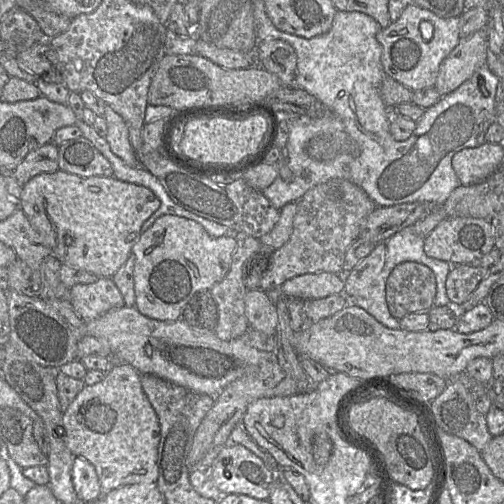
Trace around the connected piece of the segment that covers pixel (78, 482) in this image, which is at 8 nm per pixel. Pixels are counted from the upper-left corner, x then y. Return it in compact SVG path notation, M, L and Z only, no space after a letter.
M75 457L71 478L79 503L97 501L102 496L94 466L83 457Z

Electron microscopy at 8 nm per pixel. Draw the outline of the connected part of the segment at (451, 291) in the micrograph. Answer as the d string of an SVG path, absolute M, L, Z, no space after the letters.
M457 264L448 274L445 287L451 303L460 305L466 302L481 280L488 274L489 268L475 267L471 264Z

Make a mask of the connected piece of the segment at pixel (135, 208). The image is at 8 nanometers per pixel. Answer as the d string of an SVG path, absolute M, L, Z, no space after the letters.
M57 170L31 178L22 186L18 207L45 239L52 254L62 264L88 271L100 277L112 277L126 262L141 235L143 223L160 207L160 200L147 187L121 181L114 176L83 177Z

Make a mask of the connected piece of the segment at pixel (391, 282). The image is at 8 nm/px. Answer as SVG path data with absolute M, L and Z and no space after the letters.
M402 262L387 278L386 303L390 314L399 320L409 313L431 309L435 294L435 275L421 263Z

